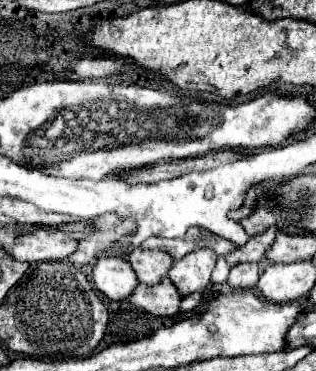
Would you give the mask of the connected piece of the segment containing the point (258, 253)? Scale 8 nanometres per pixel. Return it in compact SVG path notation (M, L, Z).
M270 227L268 231L250 237L250 241L248 241L244 247L232 251L232 253L226 257L226 259L228 259L228 267L234 267L234 265L246 263L246 261L260 261L260 259L264 259L264 251L266 251L266 249L270 247L270 243L276 239L276 233L278 233L278 229L276 229L276 227Z

